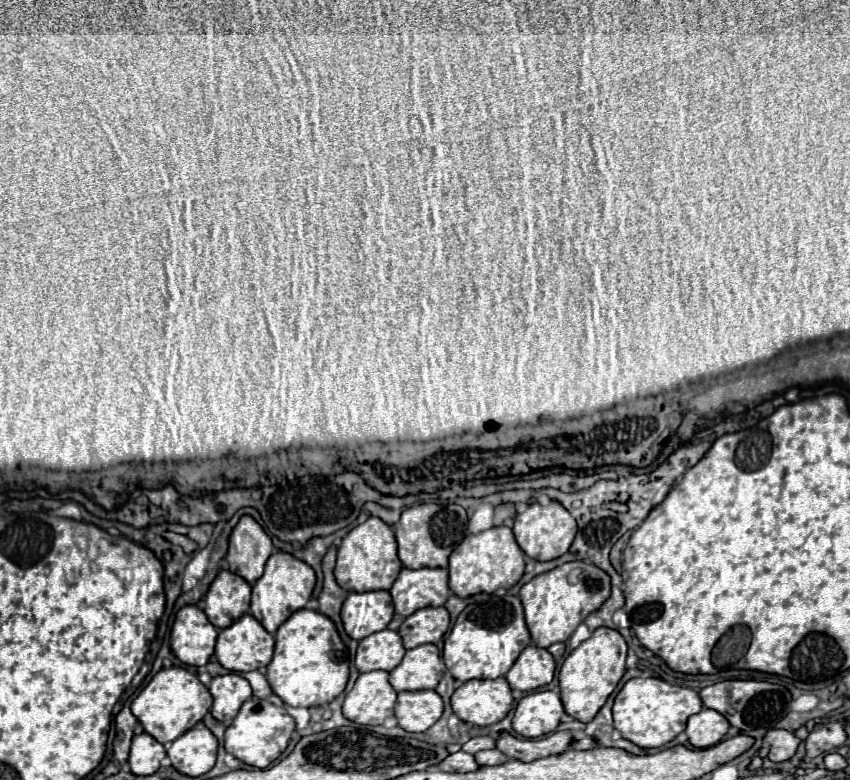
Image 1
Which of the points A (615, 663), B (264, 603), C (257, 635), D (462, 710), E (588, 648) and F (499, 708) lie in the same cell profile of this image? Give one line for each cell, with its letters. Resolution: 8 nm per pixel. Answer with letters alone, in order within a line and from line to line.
A E
B
C
D F

